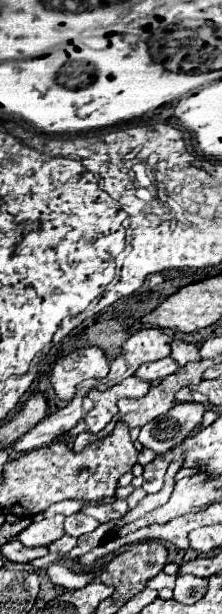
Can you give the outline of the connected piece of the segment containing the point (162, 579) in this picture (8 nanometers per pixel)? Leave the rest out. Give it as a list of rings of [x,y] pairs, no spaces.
[[[160,572],[147,582],[147,586],[154,590],[161,590],[163,588],[173,589],[175,587],[176,575],[168,575]]]

